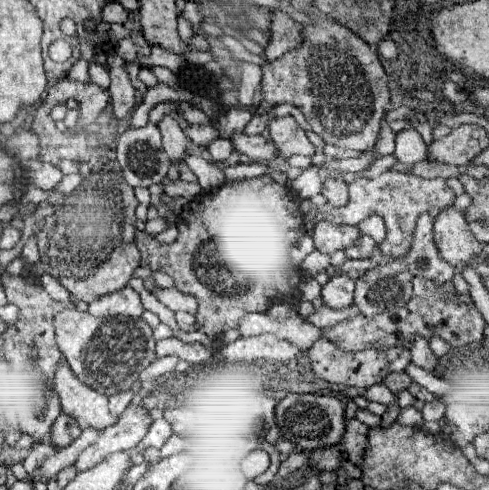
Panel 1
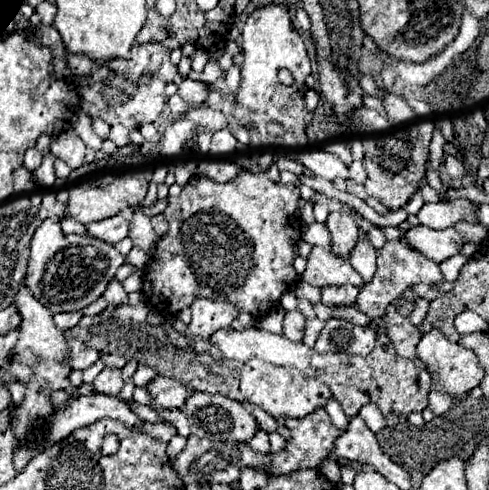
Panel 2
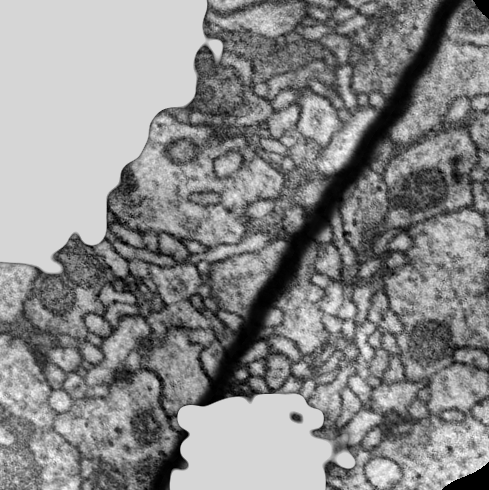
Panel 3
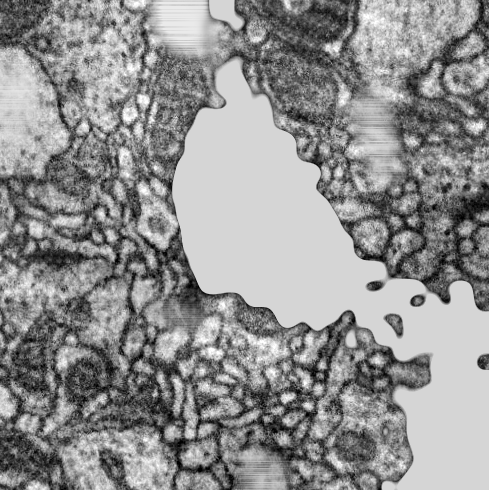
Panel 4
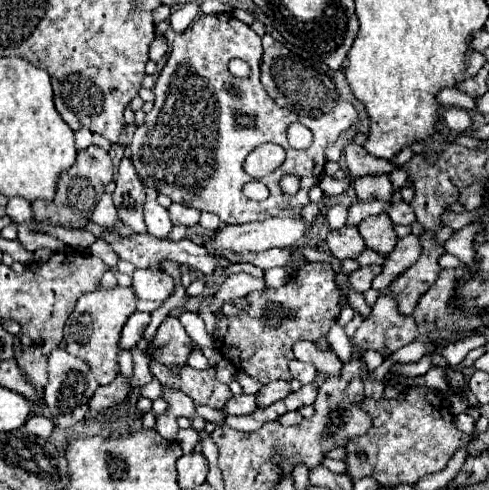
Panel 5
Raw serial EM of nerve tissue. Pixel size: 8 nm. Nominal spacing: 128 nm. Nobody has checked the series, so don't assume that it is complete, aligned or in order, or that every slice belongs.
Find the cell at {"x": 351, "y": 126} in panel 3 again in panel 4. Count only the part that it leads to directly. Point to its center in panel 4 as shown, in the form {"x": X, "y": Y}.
{"x": 347, "y": 210}

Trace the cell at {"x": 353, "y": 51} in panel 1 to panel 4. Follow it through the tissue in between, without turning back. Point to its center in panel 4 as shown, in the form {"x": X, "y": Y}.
{"x": 372, "y": 178}

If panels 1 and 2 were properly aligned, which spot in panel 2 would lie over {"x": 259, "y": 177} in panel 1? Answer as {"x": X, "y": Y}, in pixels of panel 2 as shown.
{"x": 283, "y": 173}

